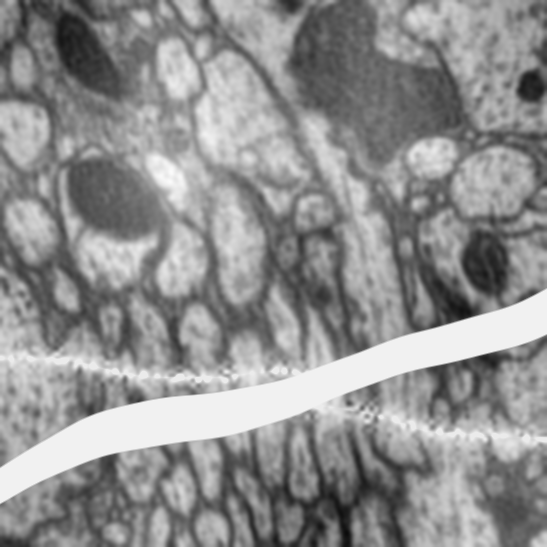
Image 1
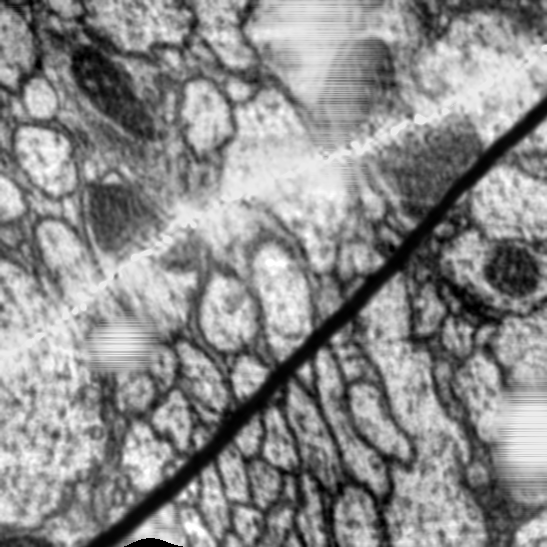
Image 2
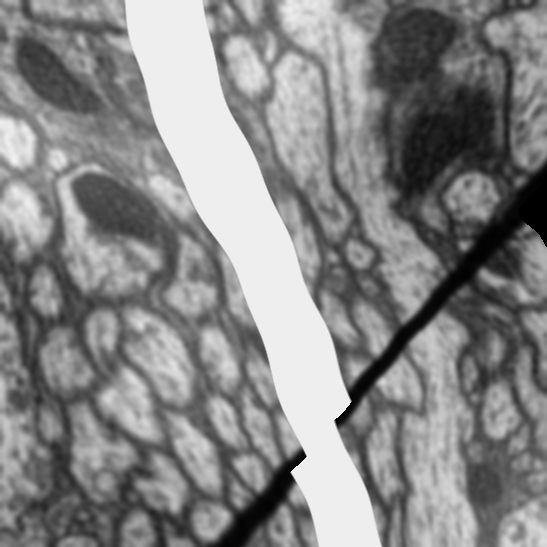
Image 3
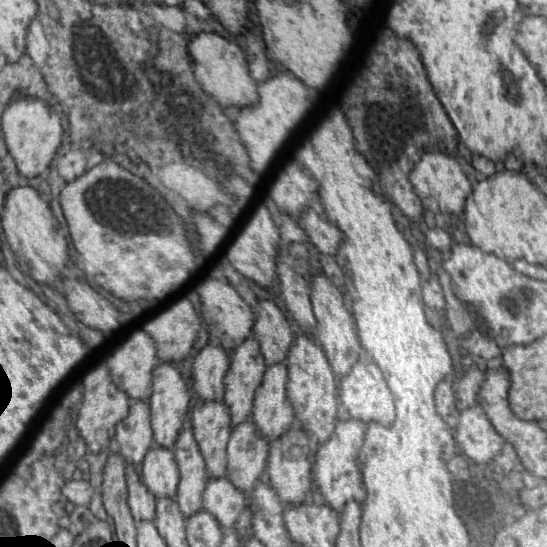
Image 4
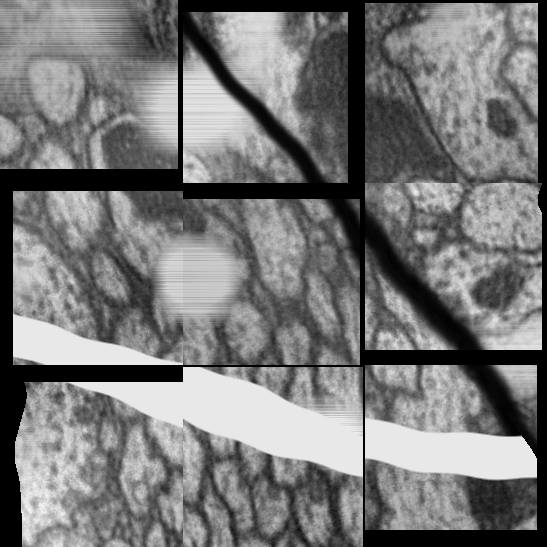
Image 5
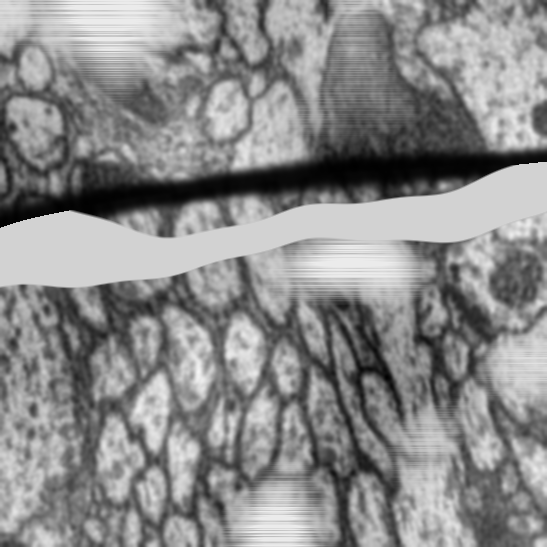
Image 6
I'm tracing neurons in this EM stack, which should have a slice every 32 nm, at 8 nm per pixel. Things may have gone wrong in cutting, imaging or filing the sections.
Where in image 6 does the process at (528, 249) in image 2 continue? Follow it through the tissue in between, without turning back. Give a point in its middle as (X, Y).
(501, 286)

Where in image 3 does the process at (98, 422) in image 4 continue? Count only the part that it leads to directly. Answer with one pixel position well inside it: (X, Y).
(98, 448)

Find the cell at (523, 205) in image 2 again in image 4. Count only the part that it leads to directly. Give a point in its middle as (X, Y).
(509, 219)

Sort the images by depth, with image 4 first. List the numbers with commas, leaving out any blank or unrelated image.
4, 3, 5, 1, 6, 2

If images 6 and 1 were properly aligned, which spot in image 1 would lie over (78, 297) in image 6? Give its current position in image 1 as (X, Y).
(59, 295)

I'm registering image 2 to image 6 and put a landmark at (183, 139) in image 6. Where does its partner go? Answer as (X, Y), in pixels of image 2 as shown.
(167, 149)

